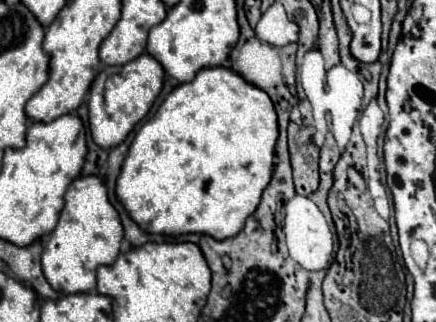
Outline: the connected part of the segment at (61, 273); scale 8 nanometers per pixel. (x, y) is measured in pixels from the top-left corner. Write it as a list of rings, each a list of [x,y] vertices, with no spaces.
[[[95,175],[77,177],[65,193],[65,207],[61,211],[59,223],[47,237],[41,255],[43,275],[47,277],[49,285],[59,293],[91,293],[95,291],[97,283],[97,267],[111,265],[117,259],[121,239],[123,225],[115,207],[107,199],[103,179]]]

